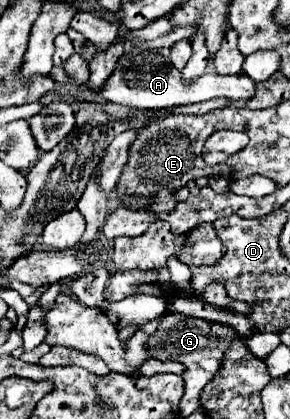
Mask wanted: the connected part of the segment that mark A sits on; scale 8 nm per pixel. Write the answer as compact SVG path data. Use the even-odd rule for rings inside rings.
M174 30L172 34L166 34L158 40L152 42L138 42L130 46L130 52L122 54L116 72L108 76L104 82L104 88L100 88L98 96L102 96L108 102L114 104L124 104L136 110L144 108L172 108L180 104L194 104L194 102L204 102L210 98L230 98L230 100L250 100L254 96L254 80L248 76L220 76L216 72L204 74L202 78L196 80L182 80L180 72L172 68L170 64L170 46L178 40L178 32Z

